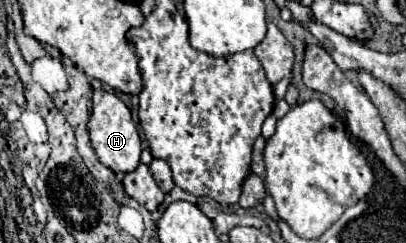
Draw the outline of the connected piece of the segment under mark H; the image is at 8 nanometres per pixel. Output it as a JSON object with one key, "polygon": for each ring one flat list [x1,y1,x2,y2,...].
{"polygon":[[96,90,92,96,92,116,88,120,88,128,90,128,90,140,92,146,100,158,100,162,104,166,108,166,112,172,134,172,140,164,140,136,136,130,136,124,132,122,130,110,126,108,126,104,108,90]]}

